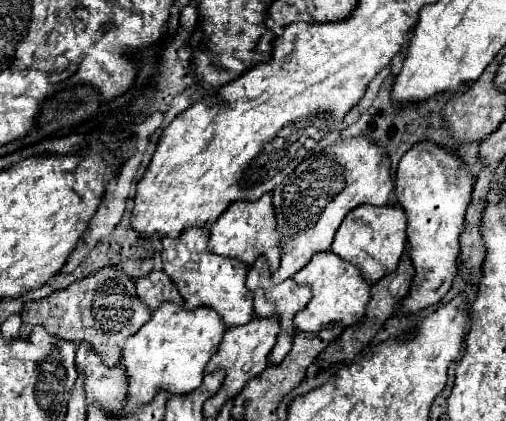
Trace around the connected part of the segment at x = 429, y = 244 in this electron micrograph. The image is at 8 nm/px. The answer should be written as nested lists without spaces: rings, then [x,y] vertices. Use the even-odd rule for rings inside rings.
[[[420,143],[400,159],[396,171],[396,199],[408,219],[408,255],[414,265],[410,291],[400,303],[406,315],[414,315],[438,303],[452,287],[454,275],[458,273],[458,235],[464,225],[466,207],[470,205],[472,187],[474,179],[468,167],[464,167],[456,155],[444,147]]]

